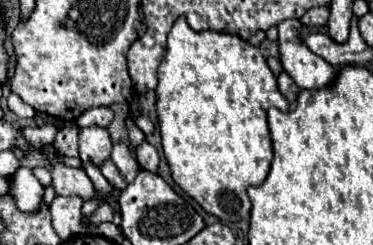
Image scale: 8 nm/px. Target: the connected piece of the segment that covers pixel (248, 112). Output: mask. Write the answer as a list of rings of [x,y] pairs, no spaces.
[[[179,16],[167,36],[167,48],[165,48],[165,54],[161,58],[161,64],[159,64],[159,70],[157,70],[157,78],[159,78],[159,84],[155,88],[155,94],[157,94],[157,122],[159,122],[159,132],[161,132],[161,144],[163,144],[163,154],[165,154],[165,160],[171,168],[171,176],[175,180],[175,184],[181,186],[181,190],[185,194],[189,194],[193,200],[197,200],[205,212],[217,216],[221,222],[229,224],[229,222],[239,222],[243,218],[249,216],[251,212],[251,200],[247,196],[247,188],[249,186],[259,186],[263,184],[263,180],[267,178],[269,174],[269,168],[271,168],[271,160],[273,160],[273,148],[271,148],[271,136],[269,136],[269,126],[267,126],[267,108],[269,106],[275,106],[279,110],[289,110],[289,104],[285,100],[285,96],[277,90],[277,80],[273,76],[273,72],[269,70],[259,46],[251,46],[247,40],[239,38],[237,34],[225,34],[225,32],[211,32],[211,30],[193,30],[187,20],[183,16]]]

